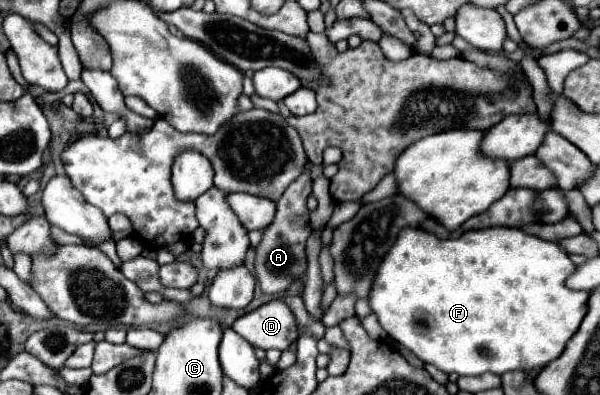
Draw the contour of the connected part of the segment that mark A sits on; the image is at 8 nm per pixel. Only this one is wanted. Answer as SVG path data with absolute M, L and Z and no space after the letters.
M310 161L306 163L306 169L298 179L294 179L284 195L278 199L278 211L274 221L264 229L262 243L256 247L256 277L260 281L260 287L268 295L278 295L288 289L292 281L298 281L300 275L306 271L306 241L310 237L310 211L306 207L306 199L312 189L312 177L310 177Z

